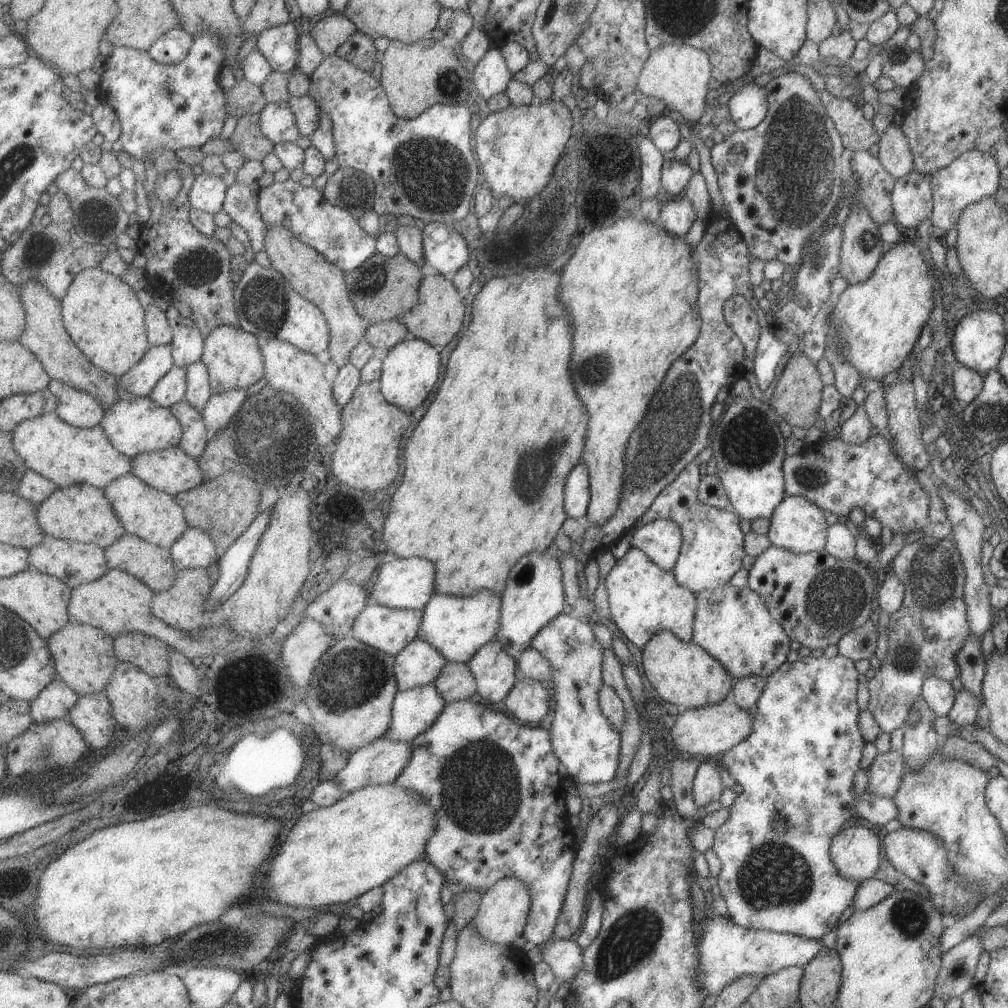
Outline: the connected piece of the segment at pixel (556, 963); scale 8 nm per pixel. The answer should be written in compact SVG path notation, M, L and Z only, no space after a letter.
M557 939L544 944L544 956L555 970L559 984L572 984L576 973L583 967L583 949L576 940Z

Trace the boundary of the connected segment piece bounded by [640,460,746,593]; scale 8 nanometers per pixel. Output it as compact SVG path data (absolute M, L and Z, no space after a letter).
M696 461L689 462L676 480L660 492L652 506L640 518L640 526L656 519L670 519L680 526L683 543L673 571L678 584L689 588L693 593L724 586L742 568L742 558L746 554L745 534L740 527L738 514L704 505L697 500L701 481L698 468Z

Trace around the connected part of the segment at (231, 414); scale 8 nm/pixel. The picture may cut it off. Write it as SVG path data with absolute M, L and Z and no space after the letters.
M237 388L222 394L214 394L209 403L203 408L207 425L212 435L223 431L234 423L236 414L250 400L249 390Z

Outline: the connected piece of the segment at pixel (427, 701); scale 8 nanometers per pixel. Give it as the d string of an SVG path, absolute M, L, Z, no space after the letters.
M436 684L400 691L395 702L394 724L386 735L397 741L414 741L435 726L449 702Z

